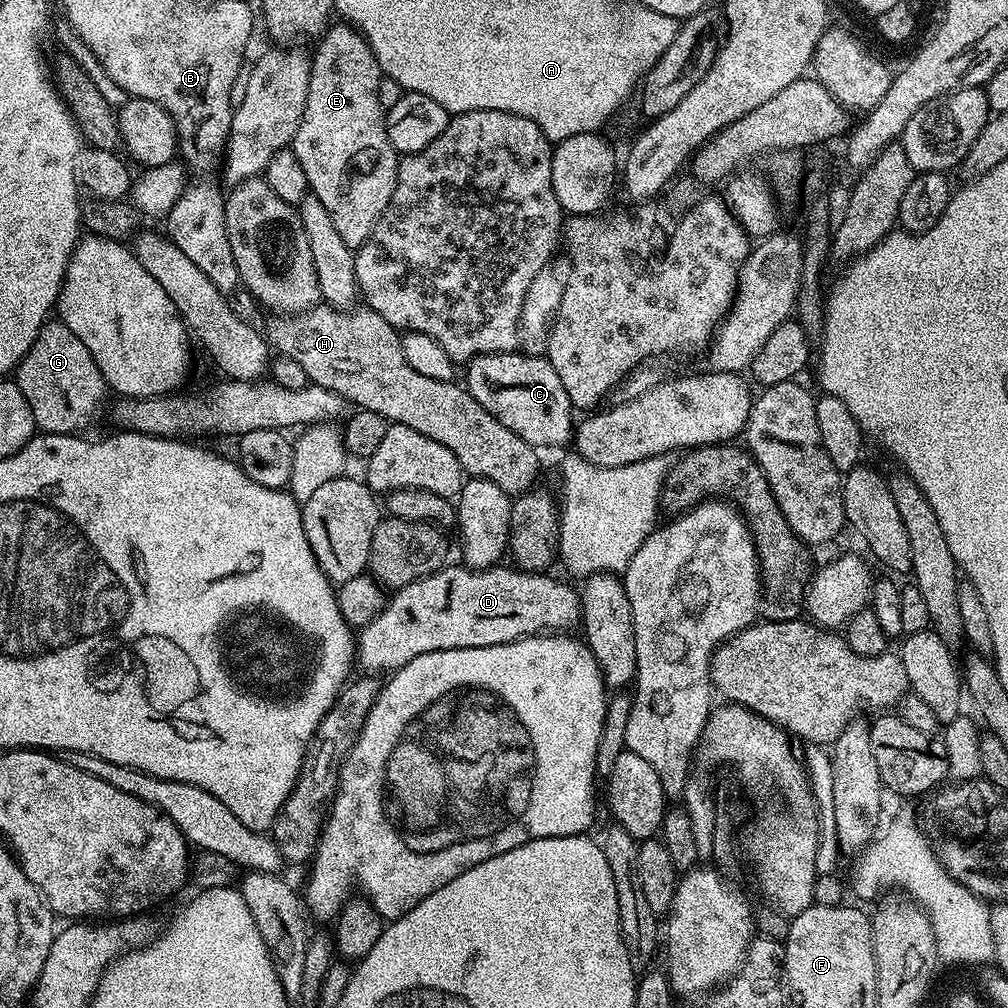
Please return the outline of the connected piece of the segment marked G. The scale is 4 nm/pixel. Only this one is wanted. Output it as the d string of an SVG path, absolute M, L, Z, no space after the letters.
M59 322L45 324L34 346L30 346L30 350L21 358L14 379L26 402L30 402L37 429L41 433L58 436L83 433L83 428L88 428L95 422L96 415L104 404L104 395L109 395L110 392L108 383L102 378L102 370L98 370L98 362L94 362L90 350L86 350L86 346L82 346L82 342L74 338L72 331Z

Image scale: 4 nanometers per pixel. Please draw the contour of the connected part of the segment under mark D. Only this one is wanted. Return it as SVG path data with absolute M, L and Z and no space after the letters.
M445 566L421 580L410 582L404 588L395 589L384 609L364 628L359 629L356 640L355 659L368 674L387 673L418 658L427 652L450 650L451 648L485 648L495 644L509 644L523 636L556 634L561 630L572 630L581 623L580 598L577 589L560 580L538 572L521 572L515 567L497 566L473 570L467 566L451 568Z

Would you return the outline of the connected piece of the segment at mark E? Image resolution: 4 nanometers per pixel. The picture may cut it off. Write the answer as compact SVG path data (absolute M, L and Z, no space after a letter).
M336 22L319 37L316 46L316 53L311 53L310 56L312 73L308 79L304 121L298 126L298 134L290 147L298 162L302 162L302 170L306 170L311 195L316 196L322 206L326 206L342 242L346 242L348 248L355 250L372 237L380 215L392 200L396 189L398 154L390 146L384 129L385 109L380 107L376 97L382 73L365 37L347 23Z

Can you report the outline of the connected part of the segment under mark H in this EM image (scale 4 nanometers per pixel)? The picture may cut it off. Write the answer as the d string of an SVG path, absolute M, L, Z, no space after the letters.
M331 306L309 308L295 318L277 319L280 321L276 328L266 332L266 336L279 355L294 358L298 366L306 370L311 383L338 394L357 409L382 414L393 424L405 424L410 426L410 430L418 430L418 434L426 434L426 438L434 442L442 442L442 446L446 446L446 450L458 458L460 468L469 477L494 482L494 486L512 498L529 491L537 483L536 475L540 472L537 449L518 438L514 430L502 426L494 414L478 406L467 387L460 385L459 388L452 380L435 380L426 378L426 374L418 374L418 370L408 365L404 351L400 349L402 336L397 328L386 322L386 318L382 318L382 314L373 308L360 307L355 310L337 310Z

